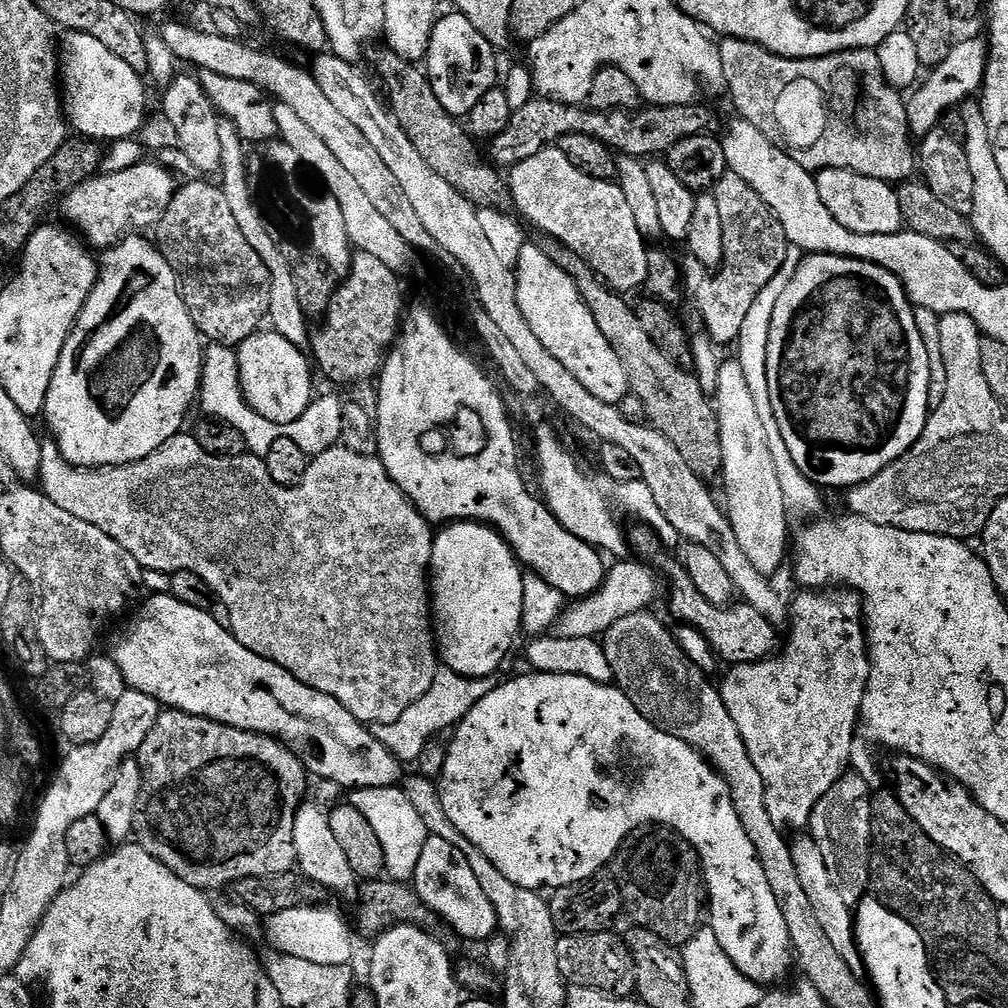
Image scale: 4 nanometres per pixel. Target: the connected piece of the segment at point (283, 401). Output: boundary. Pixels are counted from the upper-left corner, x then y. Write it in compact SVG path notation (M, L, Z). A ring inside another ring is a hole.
M261 330L238 346L240 358L240 389L248 405L272 424L293 424L313 403L313 365L301 349L294 347L277 332Z

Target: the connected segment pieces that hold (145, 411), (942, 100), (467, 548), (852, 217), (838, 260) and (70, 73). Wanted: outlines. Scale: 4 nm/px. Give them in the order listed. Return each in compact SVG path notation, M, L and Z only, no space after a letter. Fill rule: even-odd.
M133 234L120 243L107 249L99 257L98 275L96 285L90 294L90 298L80 311L80 317L76 319L71 334L68 336L66 346L62 350L62 358L58 358L58 366L54 370L54 378L50 378L50 390L46 394L43 419L48 419L48 428L52 431L51 439L58 446L66 462L73 464L75 468L113 468L123 464L133 464L158 450L166 442L170 442L175 436L181 435L184 419L188 416L192 404L197 403L200 390L200 375L204 369L205 341L200 331L196 328L194 318L190 318L190 310L184 301L184 295L180 293L180 281L176 279L174 270L166 262L159 248L151 239L143 240L143 235Z
M964 40L961 44L959 41L958 47L953 46L950 54L946 54L946 62L931 69L923 77L919 87L911 93L911 95L913 94L912 100L910 96L907 101L908 127L912 129L913 137L923 138L928 132L933 132L947 111L955 109L969 98L975 97L984 86L984 75L987 69L987 43L980 41L979 44L976 40Z
M449 522L439 529L432 538L432 566L430 569L430 595L432 598L432 623L436 633L436 650L441 665L454 670L459 676L495 676L501 670L500 663L509 659L512 647L516 644L516 635L522 629L522 586L524 572L522 565L512 552L512 548L500 537L495 528L479 522Z
M824 168L815 173L815 178L818 198L822 198L826 210L830 210L846 230L854 230L854 234L894 234L905 227L899 194L889 181L837 168Z
M823 254L805 255L798 266L798 270L794 274L794 278L790 278L786 290L782 290L782 298L778 298L778 306L774 306L774 318L770 322L770 342L766 350L766 374L770 382L770 406L774 406L774 415L777 416L778 426L782 430L782 439L786 441L786 450L790 450L790 458L794 458L794 466L798 466L798 470L802 470L802 474L806 474L806 478L810 478L810 482L814 482L821 489L841 488L841 490L847 490L850 488L857 488L862 482L874 478L874 474L886 470L886 466L890 466L890 462L902 458L902 454L906 454L914 446L914 442L918 442L918 438L922 434L922 430L928 421L928 413L930 411L930 400L928 404L928 387L932 384L932 364L934 368L934 360L933 357L932 360L928 357L928 344L924 341L924 336L920 333L919 326L916 325L915 314L917 315L914 311L914 305L912 301L909 300L908 295L904 293L904 288L901 286L898 277L887 272L885 268L879 268L876 264L862 262L861 260L848 260L845 256L826 256Z
M68 32L58 48L58 76L62 81L62 107L67 123L81 137L115 142L135 137L144 125L144 84L141 73L130 70L118 54L110 54L98 38Z

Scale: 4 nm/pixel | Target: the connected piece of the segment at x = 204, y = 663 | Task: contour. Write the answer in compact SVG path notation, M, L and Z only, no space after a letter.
M152 594L147 598L148 601L145 599L135 609L136 617L125 626L116 649L110 652L122 669L129 688L150 694L150 698L168 710L217 720L219 724L229 724L247 732L260 732L263 736L275 736L292 749L313 777L321 776L340 788L395 788L401 783L400 760L394 758L394 754L378 742L375 731L354 718L342 702L298 682L294 674L254 654L254 650L246 650L246 646L242 646L242 642L238 642L238 638L234 638L225 625L214 622L210 614L194 610L194 606L186 606L186 602L178 602L178 598L170 594Z

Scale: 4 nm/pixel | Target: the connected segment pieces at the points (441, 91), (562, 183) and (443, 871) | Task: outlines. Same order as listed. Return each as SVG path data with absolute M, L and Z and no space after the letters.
M452 10L449 11L449 13L449 16L441 15L439 19L437 19L434 30L432 31L432 37L430 38L430 50L428 51L428 55L426 57L426 75L428 77L428 81L432 83L434 94L438 94L438 102L442 102L444 111L447 112L449 116L464 118L467 117L470 110L474 110L474 106L477 104L478 98L482 98L482 94L486 94L486 90L497 87L498 76L496 80L496 56L498 56L498 52L497 49L492 47L492 43L489 42L489 40L487 40L487 38L485 38L482 33L476 29L474 22L470 22L461 14L461 12Z
M550 146L546 150L539 151L531 158L526 158L525 162L520 162L513 167L508 174L509 195L513 205L517 206L517 213L531 226L531 224L544 232L543 235L559 241L560 244L567 246L572 252L578 254L580 258L587 262L587 265L593 270L597 277L603 281L613 291L621 294L629 294L628 292L640 287L642 288L648 279L649 274L649 247L646 246L646 238L638 230L635 225L634 213L631 211L630 205L626 201L626 194L624 194L619 186L619 183L590 178L589 175L584 174L573 163L570 162L566 154L561 152L558 146Z
M429 835L426 846L422 846L422 858L418 858L418 870L414 877L416 892L454 929L465 941L488 942L497 935L498 925L494 906L486 898L477 875L470 870L461 850L456 849L445 838Z

